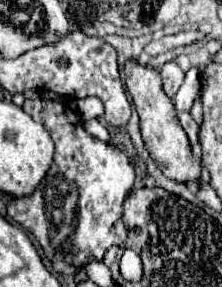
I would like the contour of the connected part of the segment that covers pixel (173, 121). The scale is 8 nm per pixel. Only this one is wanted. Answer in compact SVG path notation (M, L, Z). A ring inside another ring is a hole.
M125 60L123 70L125 70L127 90L133 98L137 112L139 112L141 136L143 136L149 156L155 160L155 164L167 178L177 180L177 182L197 182L201 178L201 162L189 148L189 140L177 120L177 110L173 106L173 100L167 98L161 88L159 72L151 66L141 66L133 60Z

